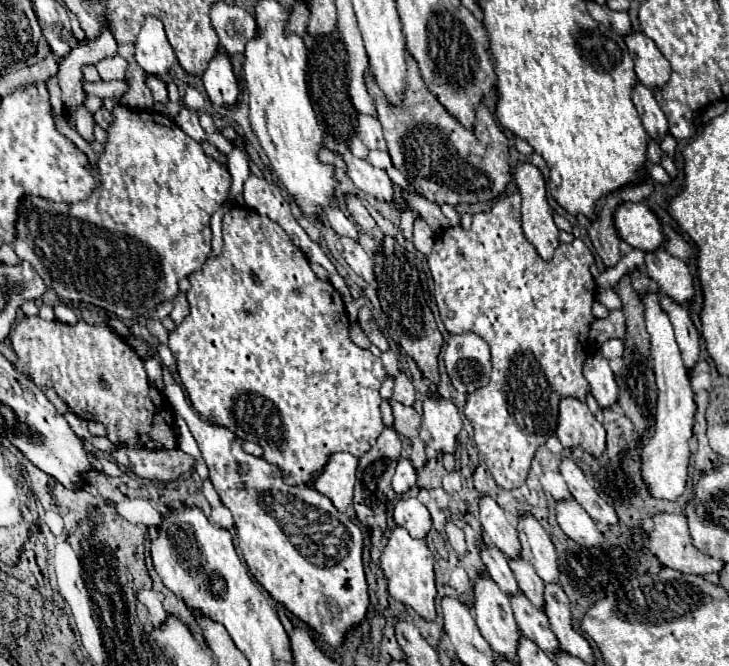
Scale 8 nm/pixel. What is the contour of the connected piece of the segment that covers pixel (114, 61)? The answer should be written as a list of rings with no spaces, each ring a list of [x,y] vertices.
[[[112,56],[112,58],[100,60],[100,62],[96,64],[96,68],[98,68],[100,78],[102,78],[104,82],[108,82],[108,80],[124,80],[128,62],[126,62],[122,56]]]

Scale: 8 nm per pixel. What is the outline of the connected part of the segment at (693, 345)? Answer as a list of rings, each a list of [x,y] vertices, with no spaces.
[[[662,294],[662,308],[666,308],[674,332],[676,332],[676,342],[680,346],[682,352],[682,360],[686,370],[690,372],[696,364],[698,364],[698,354],[700,354],[700,334],[696,330],[696,326],[690,320],[690,314],[684,306],[676,304],[674,300],[670,300],[668,296]]]

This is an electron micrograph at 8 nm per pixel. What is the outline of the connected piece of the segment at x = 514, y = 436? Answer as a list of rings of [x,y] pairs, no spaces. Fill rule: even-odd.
[[[520,194],[504,196],[494,202],[488,212],[474,214],[470,230],[462,230],[460,226],[444,230],[428,256],[436,286],[436,304],[446,330],[450,334],[474,332],[482,336],[492,350],[490,384],[468,396],[464,414],[474,428],[474,444],[482,452],[496,484],[504,490],[514,490],[524,484],[538,446],[554,436],[560,400],[570,396],[586,402],[590,394],[590,384],[582,376],[582,366],[586,360],[588,330],[594,322],[592,304],[596,284],[588,270],[592,264],[594,256],[580,238],[572,244],[560,244],[550,262],[542,260],[522,232]]]

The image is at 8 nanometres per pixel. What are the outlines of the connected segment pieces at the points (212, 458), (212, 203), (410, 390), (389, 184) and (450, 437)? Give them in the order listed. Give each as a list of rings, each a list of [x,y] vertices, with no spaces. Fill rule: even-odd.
[[[162,366],[162,380],[164,380],[166,398],[188,424],[188,428],[202,452],[202,458],[210,470],[210,480],[212,480],[214,490],[218,492],[222,504],[234,516],[238,546],[244,554],[250,574],[262,584],[262,588],[276,602],[280,602],[296,618],[300,618],[304,624],[308,624],[330,646],[334,646],[334,648],[342,646],[346,632],[364,620],[366,610],[370,606],[368,584],[366,584],[364,566],[362,566],[362,540],[364,538],[362,538],[360,528],[350,520],[348,514],[340,516],[340,512],[334,508],[334,504],[326,496],[316,492],[312,486],[288,486],[282,480],[282,472],[278,468],[274,468],[272,464],[266,464],[266,460],[262,460],[262,458],[246,454],[242,450],[242,440],[238,436],[234,436],[234,432],[218,426],[218,424],[200,420],[200,416],[196,412],[192,412],[192,406],[186,400],[186,394],[184,394],[180,382],[170,374],[170,370],[166,366]]]
[[[116,104],[112,108],[112,118],[114,118],[112,124],[106,128],[108,138],[106,138],[106,144],[104,144],[104,152],[98,154],[98,164],[96,166],[90,164],[90,170],[96,178],[96,188],[92,190],[92,194],[86,200],[74,202],[74,204],[50,202],[50,200],[26,194],[20,202],[20,208],[18,208],[16,238],[12,242],[12,248],[14,248],[14,252],[18,254],[20,260],[26,260],[36,268],[36,272],[42,276],[44,284],[48,288],[52,288],[62,300],[94,304],[98,308],[104,308],[104,310],[116,314],[118,318],[130,318],[132,320],[132,318],[138,318],[138,316],[144,316],[144,314],[156,310],[162,302],[172,300],[178,294],[178,280],[184,278],[184,276],[190,276],[192,272],[198,272],[202,268],[202,264],[210,256],[210,240],[212,240],[210,216],[228,198],[232,176],[230,176],[226,164],[206,156],[202,146],[196,140],[192,140],[188,134],[184,134],[170,116],[164,116],[164,114],[158,114],[158,112],[136,112],[136,110],[130,110],[126,106]]]
[[[404,374],[396,376],[396,380],[394,380],[394,396],[392,398],[398,400],[400,404],[406,404],[406,406],[414,404],[414,386]]]
[[[324,140],[326,146],[330,146],[332,150],[336,150],[338,154],[342,154],[342,158],[348,164],[348,176],[352,178],[352,182],[366,192],[368,196],[376,198],[378,202],[392,202],[396,198],[394,194],[394,182],[390,180],[390,176],[386,174],[386,170],[374,168],[372,164],[368,164],[362,158],[356,158],[344,144],[334,142],[334,140]]]
[[[430,396],[424,400],[424,414],[422,414],[422,430],[420,438],[432,452],[444,452],[454,454],[458,448],[456,436],[462,430],[462,418],[458,414],[458,408],[442,398],[442,396]]]

